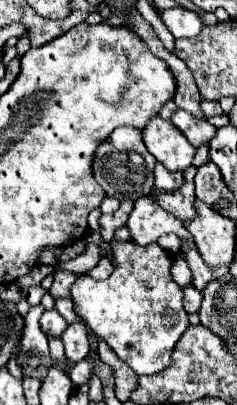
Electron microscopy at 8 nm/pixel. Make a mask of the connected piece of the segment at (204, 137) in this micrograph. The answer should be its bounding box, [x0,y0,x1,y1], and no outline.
[171,109,215,147]

